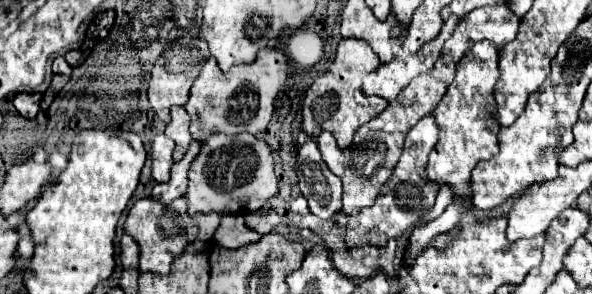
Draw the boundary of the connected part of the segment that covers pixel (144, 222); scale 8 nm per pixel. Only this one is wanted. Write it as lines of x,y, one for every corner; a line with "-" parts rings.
139,198
133,208
127,214
125,220
125,230
127,234
131,234
141,248
141,264
139,270
141,272
157,272
157,274
169,274
171,272
171,264
175,260
175,256
193,240
211,240
213,234
207,234
205,228
191,218
189,214
175,214
173,204
161,204
157,198

